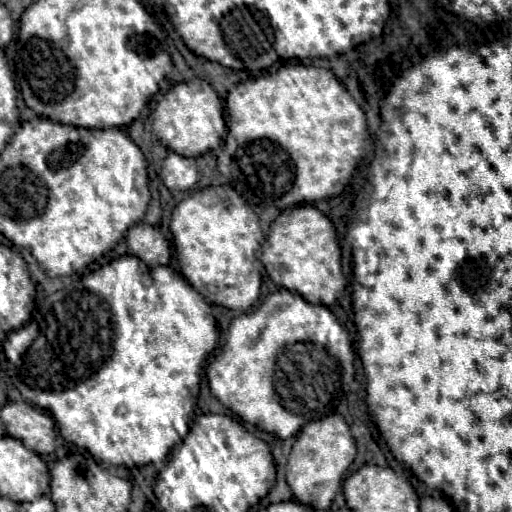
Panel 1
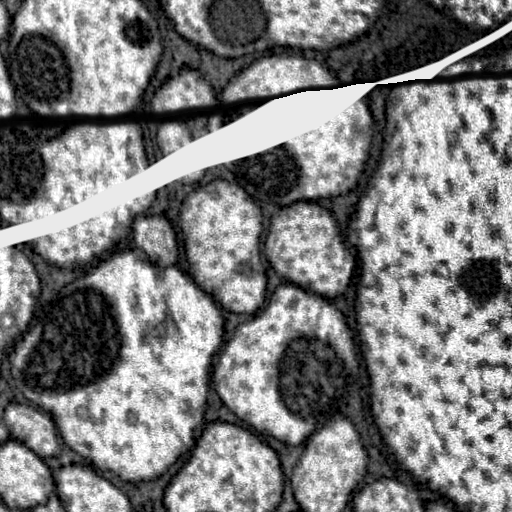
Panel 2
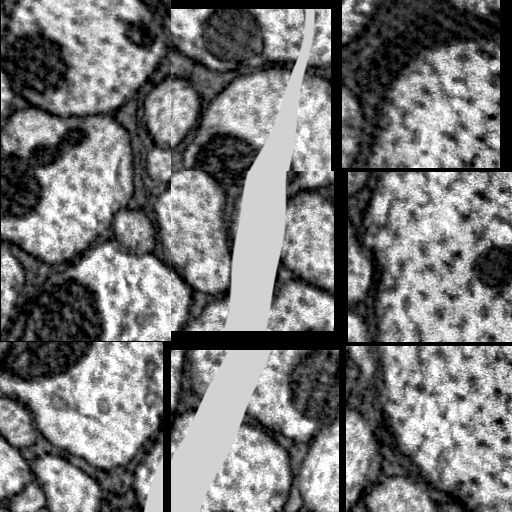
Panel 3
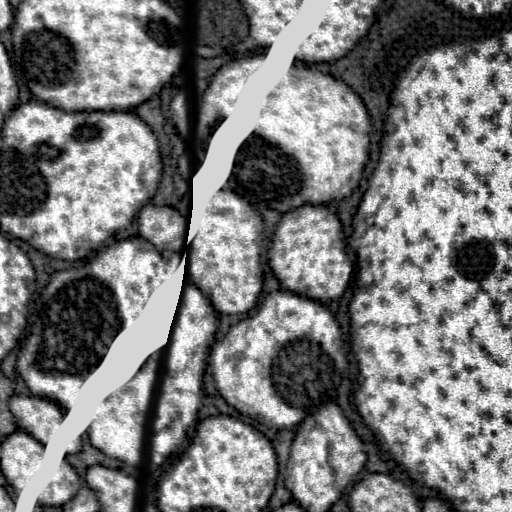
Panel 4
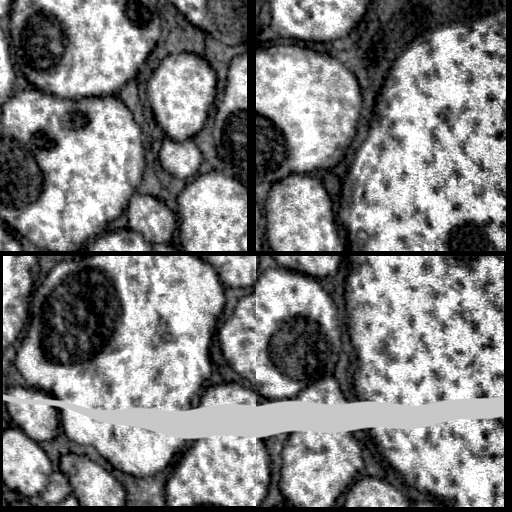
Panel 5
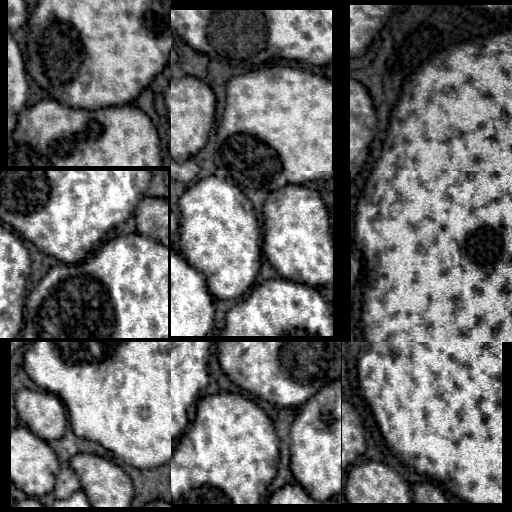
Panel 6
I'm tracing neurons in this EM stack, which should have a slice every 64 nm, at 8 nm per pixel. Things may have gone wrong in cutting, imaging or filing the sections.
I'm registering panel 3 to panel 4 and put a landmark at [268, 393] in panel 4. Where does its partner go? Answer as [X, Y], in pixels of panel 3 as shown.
[287, 399]

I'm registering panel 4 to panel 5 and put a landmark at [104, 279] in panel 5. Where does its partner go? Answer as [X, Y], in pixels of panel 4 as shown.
[102, 287]

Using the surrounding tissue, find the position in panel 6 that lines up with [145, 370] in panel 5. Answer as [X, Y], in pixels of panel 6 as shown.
[152, 382]

